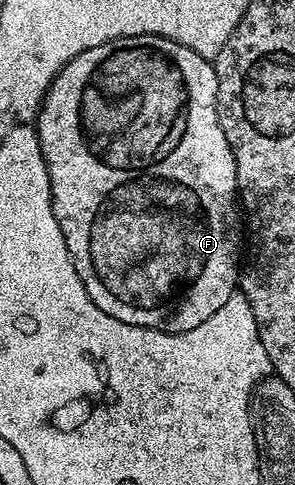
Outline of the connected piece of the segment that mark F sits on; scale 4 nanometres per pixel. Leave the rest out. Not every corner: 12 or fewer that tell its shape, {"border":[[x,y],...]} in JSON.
{"border":[[86,49],[37,128],[89,299],[184,333],[241,277],[214,64]]}

